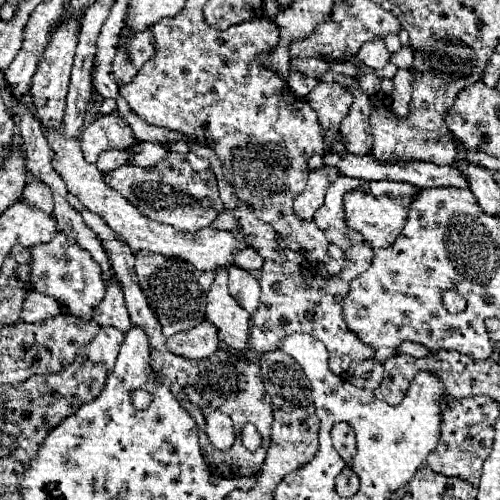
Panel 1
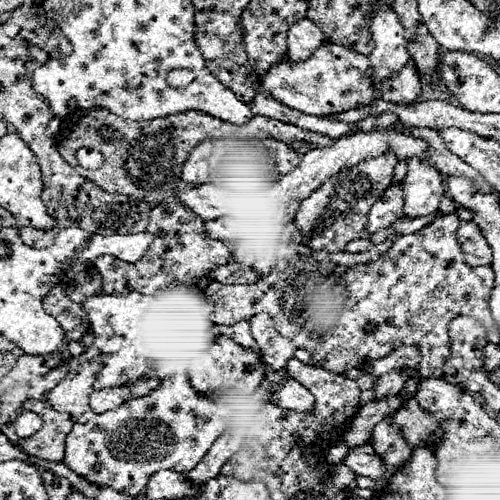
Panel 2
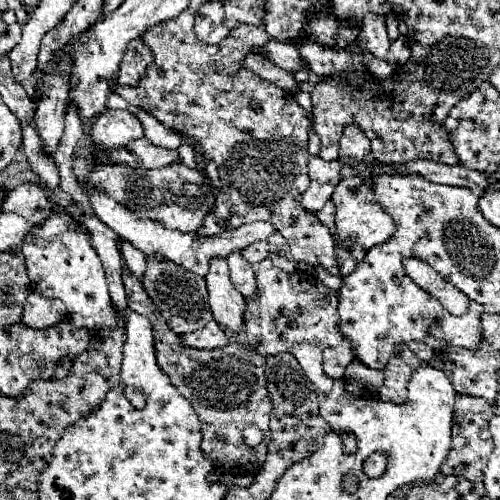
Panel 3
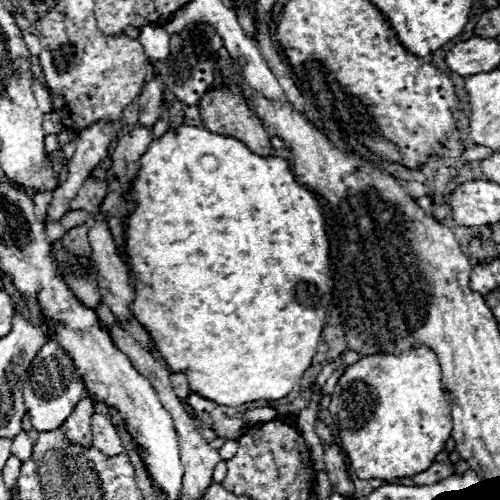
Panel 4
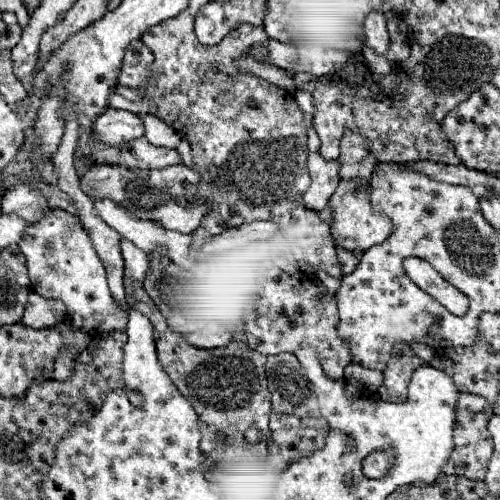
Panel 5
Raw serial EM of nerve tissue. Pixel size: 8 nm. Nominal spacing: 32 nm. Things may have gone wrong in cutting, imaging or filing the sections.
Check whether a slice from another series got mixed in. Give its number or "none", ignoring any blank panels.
4

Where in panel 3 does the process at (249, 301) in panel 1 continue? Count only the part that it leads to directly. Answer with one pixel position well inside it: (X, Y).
(243, 276)

